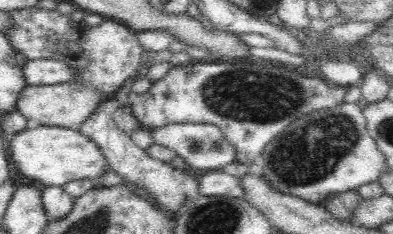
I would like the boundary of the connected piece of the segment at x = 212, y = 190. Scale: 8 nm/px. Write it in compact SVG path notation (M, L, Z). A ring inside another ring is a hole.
M213 169L199 174L198 194L203 196L223 195L225 197L241 197L243 189L234 176L222 169Z

